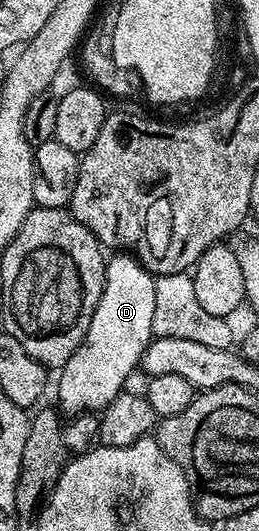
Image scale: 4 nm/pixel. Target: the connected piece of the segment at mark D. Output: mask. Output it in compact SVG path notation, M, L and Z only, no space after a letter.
M115 254L115 257L110 257L107 260L107 269L105 270L105 282L103 283L103 293L97 302L97 310L93 310L93 322L89 322L89 330L85 334L85 338L81 342L81 346L77 346L77 350L73 350L73 358L69 358L69 362L65 362L63 368L58 369L57 376L59 376L59 404L58 407L67 414L78 414L80 412L94 412L96 414L102 413L103 409L109 406L109 402L113 402L113 398L117 398L120 392L128 387L127 379L134 374L135 368L140 367L143 351L150 346L153 333L151 327L153 326L153 305L157 303L157 294L155 293L155 277L151 273L146 272L142 266L139 265L138 260L130 254Z

